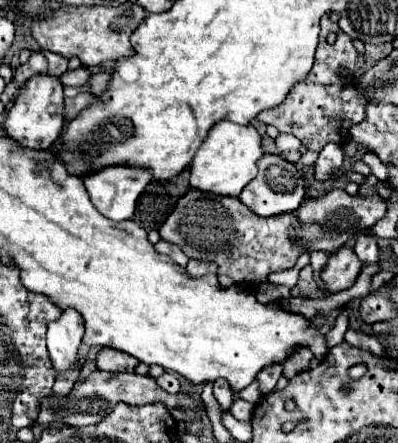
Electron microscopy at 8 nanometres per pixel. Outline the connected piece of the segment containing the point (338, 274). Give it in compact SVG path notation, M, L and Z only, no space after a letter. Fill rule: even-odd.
M343 246L341 250L329 256L321 272L321 278L325 280L329 292L341 292L355 284L361 268L363 268L363 262L357 258L357 254L351 248Z

